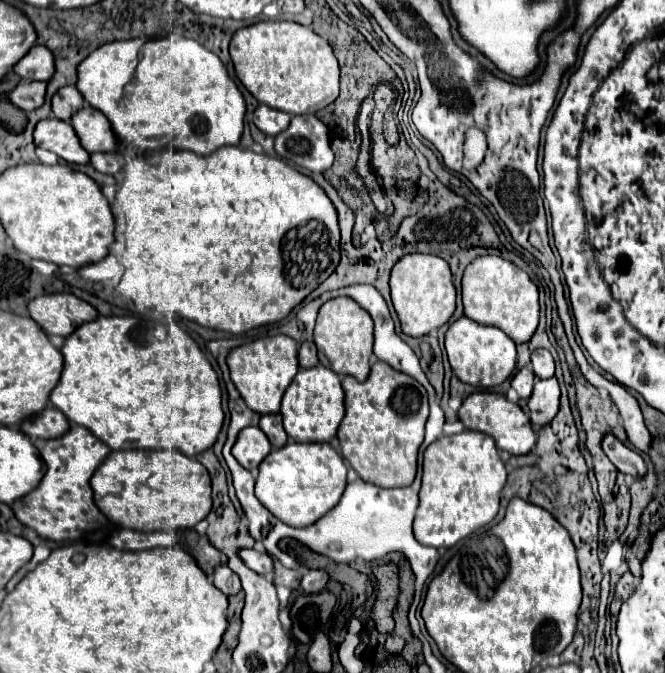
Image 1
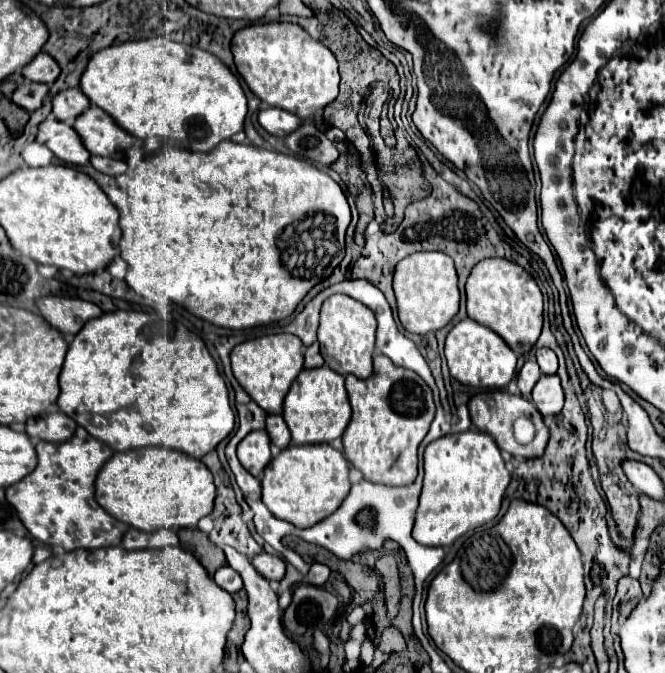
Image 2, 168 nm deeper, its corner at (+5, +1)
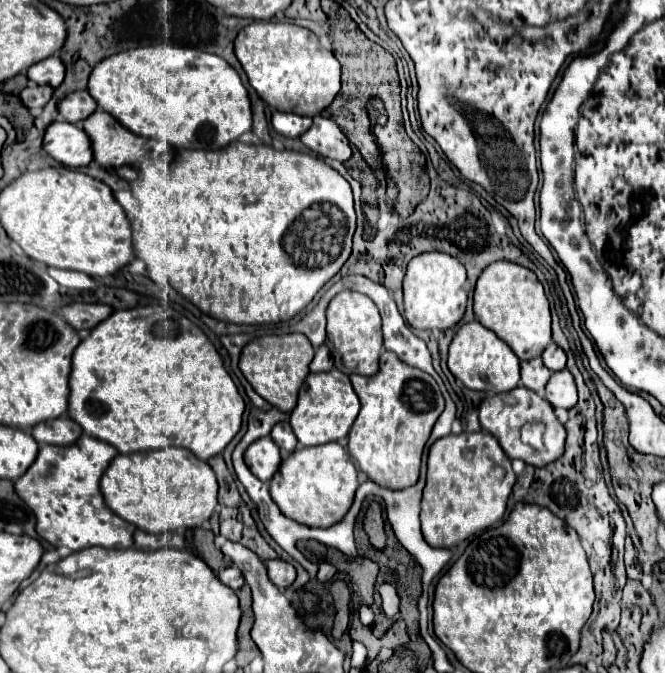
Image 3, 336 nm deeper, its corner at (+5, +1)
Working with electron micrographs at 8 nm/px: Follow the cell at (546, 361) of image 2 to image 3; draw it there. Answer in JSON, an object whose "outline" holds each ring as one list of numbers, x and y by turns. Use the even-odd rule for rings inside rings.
{"outline":[[550,343,542,353,542,361,550,371,560,371,566,367,566,353,556,343]]}

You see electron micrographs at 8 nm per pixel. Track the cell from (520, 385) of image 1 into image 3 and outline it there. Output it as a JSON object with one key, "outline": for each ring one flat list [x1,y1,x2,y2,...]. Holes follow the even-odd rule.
{"outline":[[536,357,536,359,530,359,530,361,522,361,520,363,520,371,522,371,522,385,532,389,534,393,542,395,544,393,544,385,546,385,546,381,552,375,552,371,544,367,542,359]]}

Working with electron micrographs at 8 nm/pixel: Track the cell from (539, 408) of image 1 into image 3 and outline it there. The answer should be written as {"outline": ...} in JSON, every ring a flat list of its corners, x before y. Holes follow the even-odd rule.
{"outline":[[568,369,552,373,552,377,546,383,544,399,554,409,572,409,576,405,576,401,578,401,576,385,574,385,574,377,570,375]]}

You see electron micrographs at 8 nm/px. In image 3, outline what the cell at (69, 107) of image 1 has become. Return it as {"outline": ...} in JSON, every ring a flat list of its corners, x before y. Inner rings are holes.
{"outline":[[76,91,76,93,70,93,66,95,66,99,62,99,60,103,60,115,78,125,78,121,84,121,90,113,96,111,96,101,90,97,88,91]]}

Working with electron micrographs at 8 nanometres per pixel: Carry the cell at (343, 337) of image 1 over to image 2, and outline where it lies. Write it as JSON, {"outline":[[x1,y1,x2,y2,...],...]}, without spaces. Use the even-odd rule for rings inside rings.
{"outline":[[332,295,324,301,320,313,318,341,326,363,340,375,356,375,360,379,370,377,373,373,374,341,376,341,376,319,374,313,360,301,348,295]]}

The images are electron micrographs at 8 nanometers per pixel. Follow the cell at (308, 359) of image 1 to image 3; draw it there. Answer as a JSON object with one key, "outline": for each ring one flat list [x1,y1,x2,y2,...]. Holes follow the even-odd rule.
{"outline":[[320,345,314,353,314,359,310,363,310,371,312,373,320,373,320,371,330,371,332,369,332,359,330,359,330,351,326,345]]}

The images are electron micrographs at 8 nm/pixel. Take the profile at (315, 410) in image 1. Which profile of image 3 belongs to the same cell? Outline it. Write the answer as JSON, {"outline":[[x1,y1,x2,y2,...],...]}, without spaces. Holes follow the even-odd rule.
{"outline":[[332,369,328,373,310,373,298,393,298,403,290,413,290,425,300,445,324,445,330,441,338,441,348,435,356,415,360,411,360,401,350,385,348,375]]}

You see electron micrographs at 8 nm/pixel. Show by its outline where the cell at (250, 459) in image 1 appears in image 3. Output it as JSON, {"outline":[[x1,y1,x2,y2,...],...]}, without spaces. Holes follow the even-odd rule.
{"outline":[[262,437,258,441,254,441,248,449,246,449,246,465,248,469,260,479,260,481,270,481,272,475,276,473,278,465,280,465,280,449,276,447,276,443,272,441,272,437]]}

